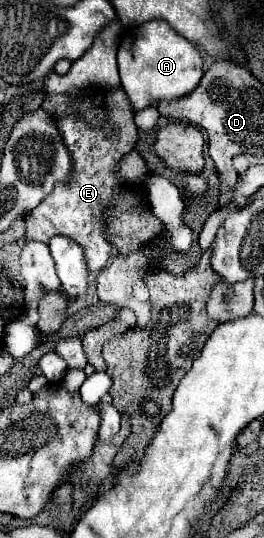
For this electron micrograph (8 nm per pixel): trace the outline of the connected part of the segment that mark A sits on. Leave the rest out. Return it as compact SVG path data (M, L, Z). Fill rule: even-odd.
M150 20L124 32L118 48L118 70L122 88L134 110L144 110L158 100L174 100L190 94L204 74L196 46L184 40L184 36L172 30L164 20Z

